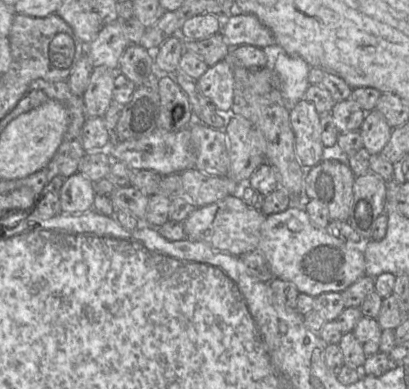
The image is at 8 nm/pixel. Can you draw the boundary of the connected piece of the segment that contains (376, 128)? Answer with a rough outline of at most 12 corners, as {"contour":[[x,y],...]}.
{"contour":[[378,110],[360,127],[365,154],[380,154],[392,128]]}

